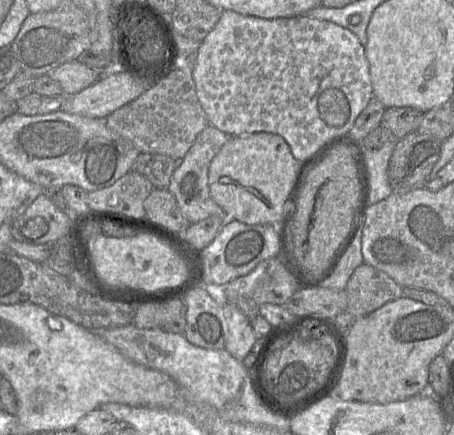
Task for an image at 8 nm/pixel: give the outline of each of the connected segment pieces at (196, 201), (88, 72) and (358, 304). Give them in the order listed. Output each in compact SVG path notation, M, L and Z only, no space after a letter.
M209 124L196 138L194 144L183 158L182 164L175 169L167 189L174 195L182 215L190 222L196 223L210 216L227 220L224 210L212 199L208 186L208 169L214 156L225 143L232 138Z
M77 60L61 64L47 74L60 83L65 96L79 93L100 78L100 74L95 69Z
M366 264L358 266L348 280L347 311L361 318L402 297L402 286L387 273Z

